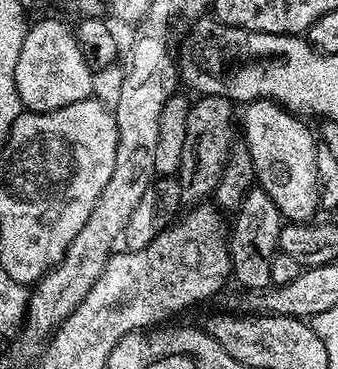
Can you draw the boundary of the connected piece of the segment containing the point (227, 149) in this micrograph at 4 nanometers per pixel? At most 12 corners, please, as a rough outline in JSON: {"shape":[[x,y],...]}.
{"shape":[[197,98],[184,123],[178,195],[213,198],[235,144],[235,106]]}

